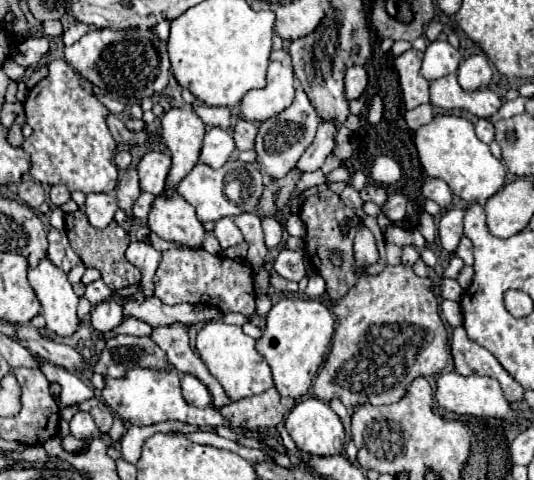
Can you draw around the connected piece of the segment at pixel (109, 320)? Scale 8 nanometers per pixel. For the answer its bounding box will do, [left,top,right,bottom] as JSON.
[90,299,124,333]

